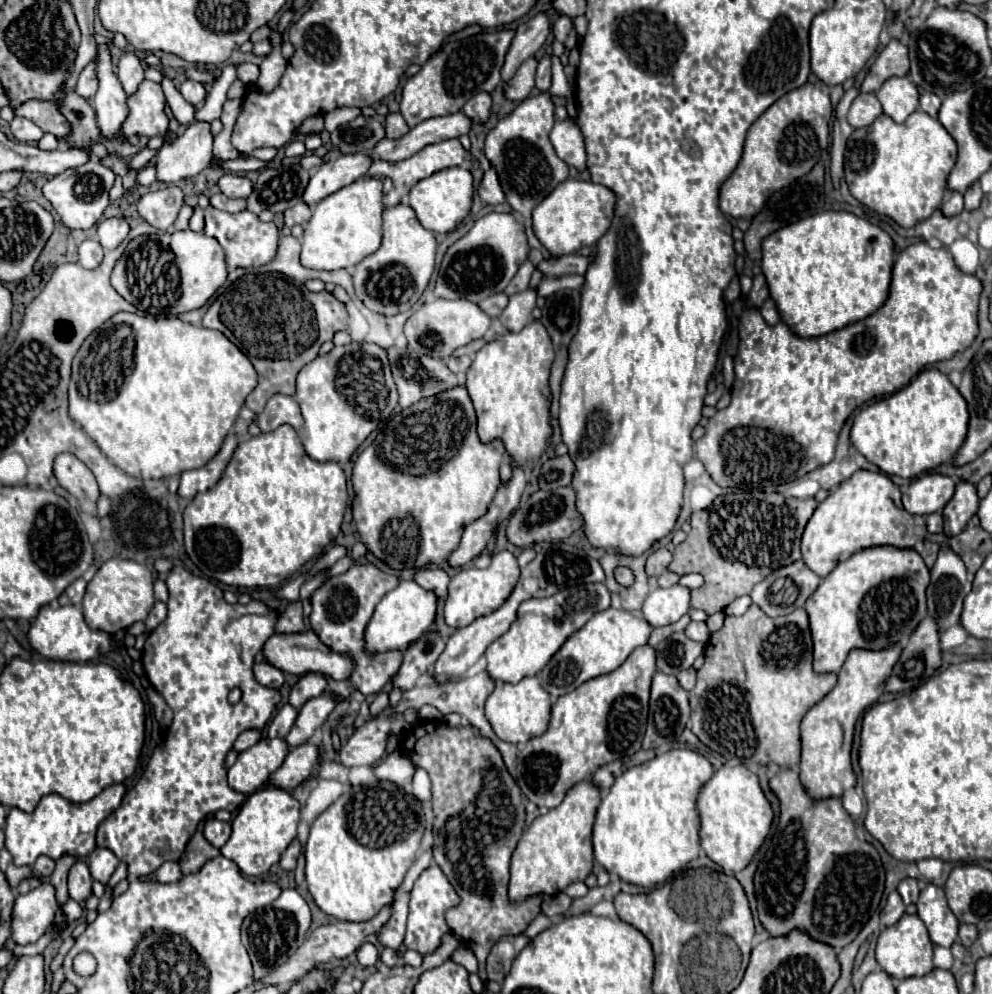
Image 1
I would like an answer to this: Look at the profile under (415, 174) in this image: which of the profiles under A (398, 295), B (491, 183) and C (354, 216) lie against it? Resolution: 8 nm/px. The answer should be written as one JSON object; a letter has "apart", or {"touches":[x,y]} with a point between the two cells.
{"A":{"touches":[394,205]},"B":"apart","C":{"touches":[375,177]}}

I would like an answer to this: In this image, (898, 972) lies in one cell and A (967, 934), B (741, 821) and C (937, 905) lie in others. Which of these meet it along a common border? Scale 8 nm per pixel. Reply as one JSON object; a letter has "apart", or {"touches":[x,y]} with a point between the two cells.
{"A":"apart","B":"apart","C":{"touches":[926,929]}}

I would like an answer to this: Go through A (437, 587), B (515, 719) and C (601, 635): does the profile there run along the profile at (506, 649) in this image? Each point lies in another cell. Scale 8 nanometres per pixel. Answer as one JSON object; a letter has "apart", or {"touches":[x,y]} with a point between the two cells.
{"A":"apart","B":{"touches":[518,681]},"C":{"touches":[571,635]}}

